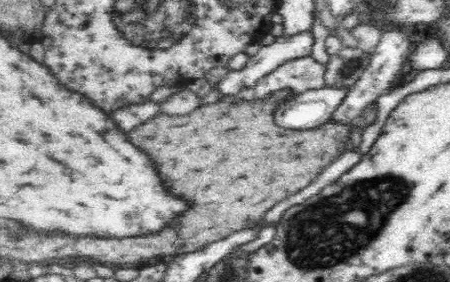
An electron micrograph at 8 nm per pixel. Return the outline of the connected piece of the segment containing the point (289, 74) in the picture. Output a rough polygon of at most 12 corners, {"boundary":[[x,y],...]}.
{"boundary":[[311,56],[287,60],[255,83],[263,101],[325,87]]}

